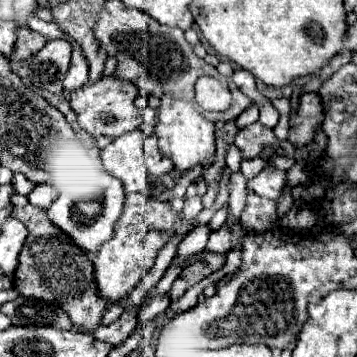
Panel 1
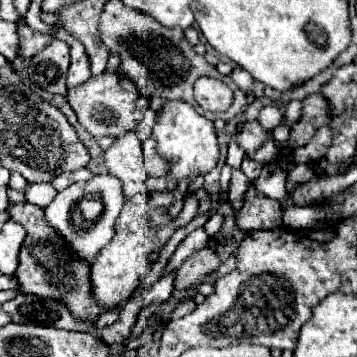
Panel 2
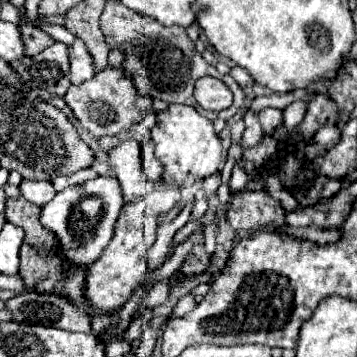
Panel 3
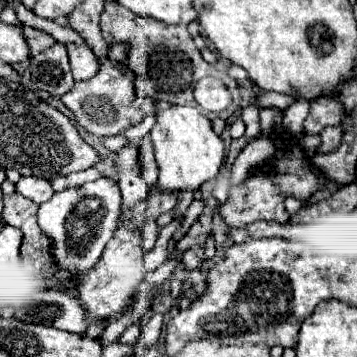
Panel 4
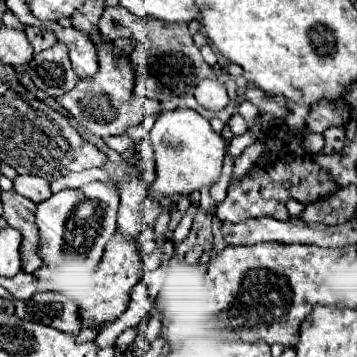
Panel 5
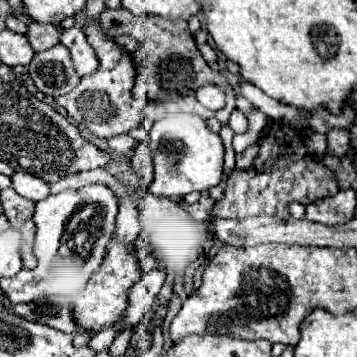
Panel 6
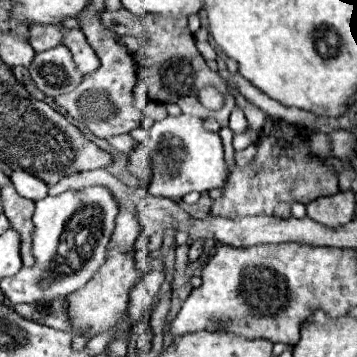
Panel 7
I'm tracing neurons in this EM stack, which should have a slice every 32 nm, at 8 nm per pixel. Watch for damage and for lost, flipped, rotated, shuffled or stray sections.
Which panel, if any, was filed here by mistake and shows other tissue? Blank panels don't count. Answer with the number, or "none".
none

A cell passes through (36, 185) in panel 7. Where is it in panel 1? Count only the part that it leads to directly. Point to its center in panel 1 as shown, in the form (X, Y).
(44, 196)

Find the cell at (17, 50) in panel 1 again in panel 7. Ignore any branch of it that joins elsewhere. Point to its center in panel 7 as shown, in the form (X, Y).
(44, 38)

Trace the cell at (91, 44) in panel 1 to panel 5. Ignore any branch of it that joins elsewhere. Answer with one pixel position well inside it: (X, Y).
(86, 18)

